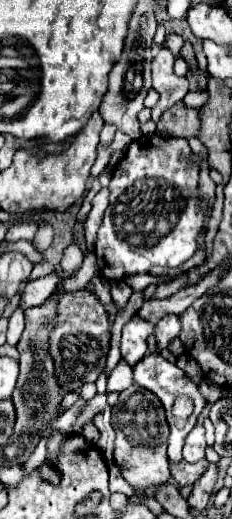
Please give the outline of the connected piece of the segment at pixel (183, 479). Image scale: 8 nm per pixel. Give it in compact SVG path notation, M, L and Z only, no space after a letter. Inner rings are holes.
M182 460L178 464L170 464L170 472L172 472L174 482L180 484L180 486L194 484L202 476L202 472L206 470L206 462L208 460L200 460L196 464L188 464L186 460Z

